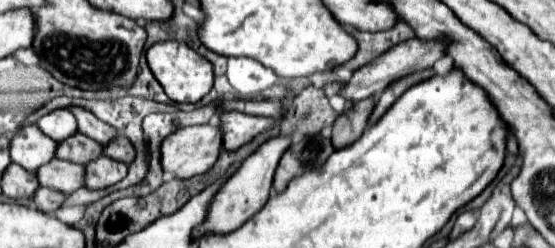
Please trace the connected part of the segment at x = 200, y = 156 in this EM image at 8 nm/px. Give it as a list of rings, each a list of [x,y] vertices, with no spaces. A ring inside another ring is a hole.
[[[216,126],[180,128],[164,138],[160,166],[180,180],[208,172],[222,150],[222,132]]]

